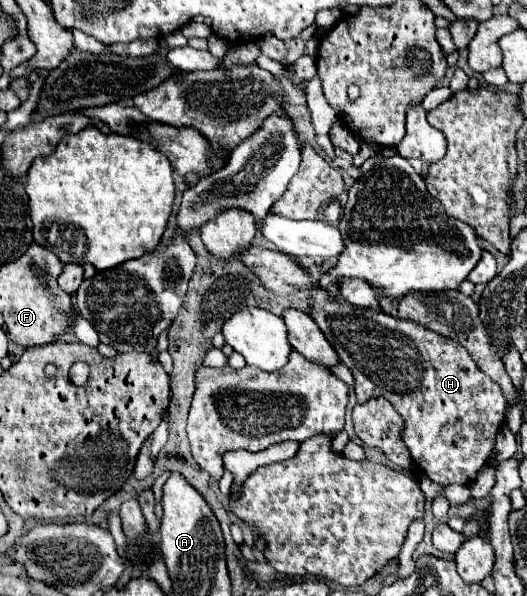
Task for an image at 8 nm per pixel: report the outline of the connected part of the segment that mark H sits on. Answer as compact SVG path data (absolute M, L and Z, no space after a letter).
M251 247L241 253L241 261L273 295L309 293L309 315L325 339L331 341L339 359L351 369L357 403L365 403L371 397L385 397L395 407L405 421L403 443L433 483L473 483L479 469L493 455L495 437L505 423L507 401L501 387L477 369L463 345L415 321L397 319L377 309L357 309L343 295L329 297L317 283L313 285L309 271L289 255Z

